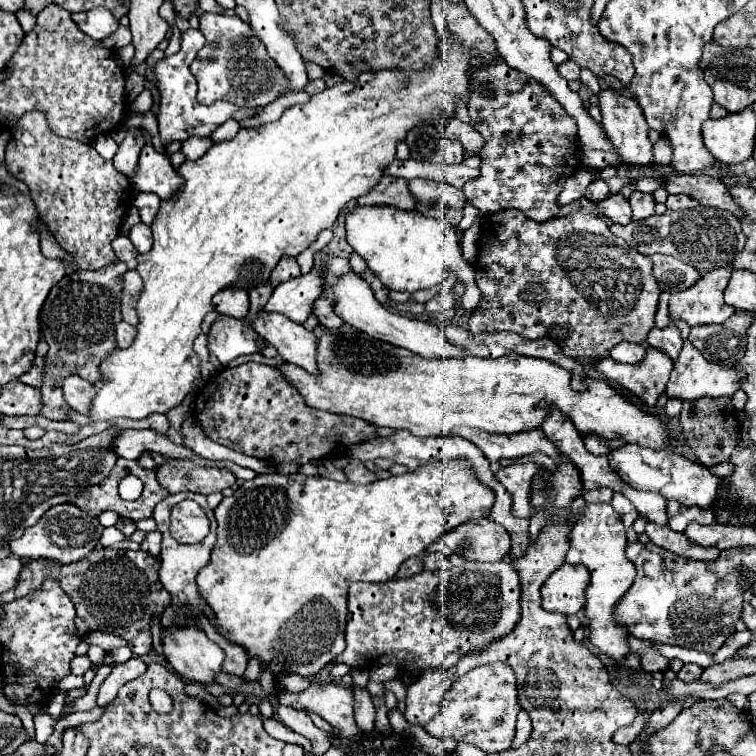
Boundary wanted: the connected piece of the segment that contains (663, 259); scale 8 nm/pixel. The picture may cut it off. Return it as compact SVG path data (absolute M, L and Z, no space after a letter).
M656 253L654 257L650 257L652 263L654 263L654 269L652 269L652 275L654 279L658 281L660 289L666 291L666 293L678 293L678 291L684 291L688 287L692 287L700 275L698 271L692 267L692 265L686 265L674 257L668 257L668 255L660 255Z

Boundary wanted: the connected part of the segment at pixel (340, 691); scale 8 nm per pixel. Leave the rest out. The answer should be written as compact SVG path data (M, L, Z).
M310 683L308 689L292 693L286 689L278 691L278 703L294 709L310 709L326 719L340 737L360 737L362 731L354 721L354 699L350 687L332 683Z

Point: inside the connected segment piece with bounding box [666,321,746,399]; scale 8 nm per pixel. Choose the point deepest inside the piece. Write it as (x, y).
(693, 377)

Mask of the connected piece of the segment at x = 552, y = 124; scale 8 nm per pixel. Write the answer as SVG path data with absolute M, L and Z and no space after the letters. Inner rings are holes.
M464 3L448 5L446 21L464 51L472 51L468 55L470 69L466 71L468 113L470 125L484 137L484 147L478 153L482 159L480 175L464 185L466 199L484 215L514 207L538 223L556 217L560 213L558 195L564 189L564 181L582 165L576 123L548 97L548 91L538 81L508 67L496 49L496 41L468 13ZM482 53L492 57L490 65L480 59Z

